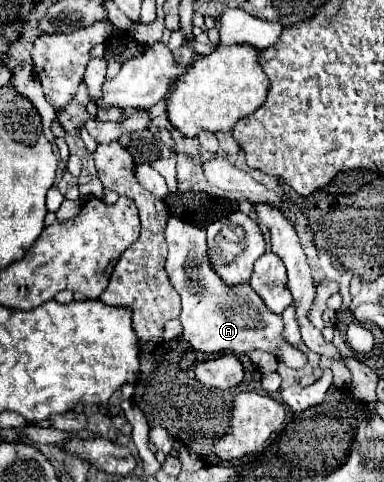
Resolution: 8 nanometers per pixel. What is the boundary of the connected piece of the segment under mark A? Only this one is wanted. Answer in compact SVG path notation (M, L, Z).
M169 217L165 227L165 239L169 245L167 255L167 275L171 285L181 295L181 325L183 339L191 343L195 351L217 355L217 353L235 353L247 355L255 349L267 351L277 357L281 363L293 369L301 369L307 365L307 355L297 347L283 341L283 317L269 313L267 305L261 297L251 289L251 285L227 287L217 273L211 269L205 229L183 223L175 217Z

